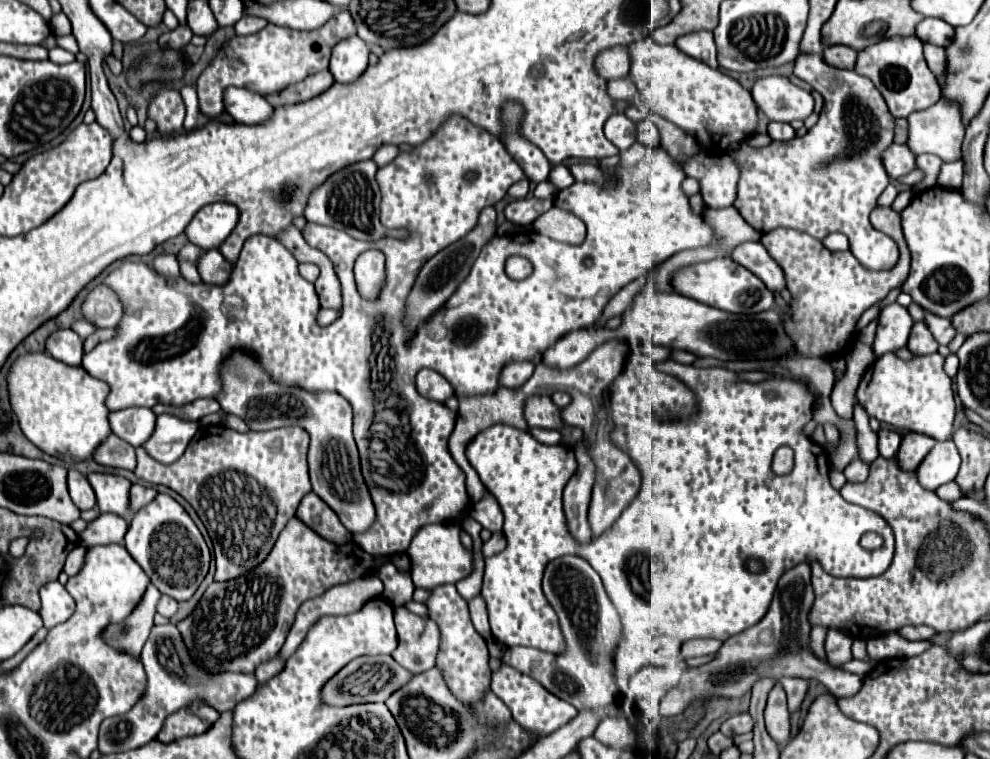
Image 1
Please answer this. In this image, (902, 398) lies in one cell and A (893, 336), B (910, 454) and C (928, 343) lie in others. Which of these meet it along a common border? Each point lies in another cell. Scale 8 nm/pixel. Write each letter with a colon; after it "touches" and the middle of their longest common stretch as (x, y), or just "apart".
A: touches (885, 353)
B: touches (924, 433)
C: touches (926, 354)

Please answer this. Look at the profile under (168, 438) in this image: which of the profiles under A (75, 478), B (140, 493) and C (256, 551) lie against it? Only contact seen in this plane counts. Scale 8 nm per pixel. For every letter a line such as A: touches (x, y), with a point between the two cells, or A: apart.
A: apart
B: apart
C: touches (178, 457)

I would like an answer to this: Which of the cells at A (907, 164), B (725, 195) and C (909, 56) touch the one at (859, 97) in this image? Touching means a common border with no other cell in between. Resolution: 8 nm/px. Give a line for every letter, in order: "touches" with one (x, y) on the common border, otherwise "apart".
A: touches (884, 163)
B: touches (739, 174)
C: touches (877, 89)

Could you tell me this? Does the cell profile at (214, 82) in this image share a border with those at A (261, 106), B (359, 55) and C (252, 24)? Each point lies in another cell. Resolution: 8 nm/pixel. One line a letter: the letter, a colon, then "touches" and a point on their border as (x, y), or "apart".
A: touches (242, 88)
B: touches (335, 45)
C: touches (252, 33)

